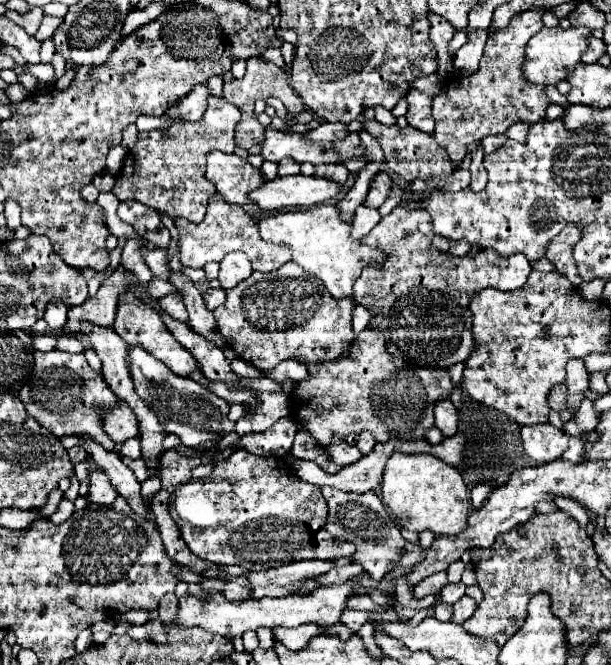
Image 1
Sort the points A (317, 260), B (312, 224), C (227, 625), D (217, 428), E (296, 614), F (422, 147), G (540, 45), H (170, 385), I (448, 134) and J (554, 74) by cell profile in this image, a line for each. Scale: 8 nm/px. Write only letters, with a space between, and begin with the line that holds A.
A B
C E
D H
F
G J
I

